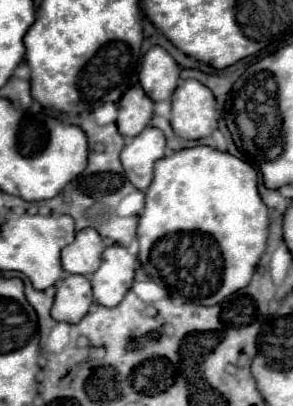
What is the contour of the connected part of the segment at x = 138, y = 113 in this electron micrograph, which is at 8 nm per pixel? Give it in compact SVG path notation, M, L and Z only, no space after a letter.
M133 86L125 92L119 102L117 128L121 136L137 136L149 126L153 116L153 100L143 92L141 86Z

